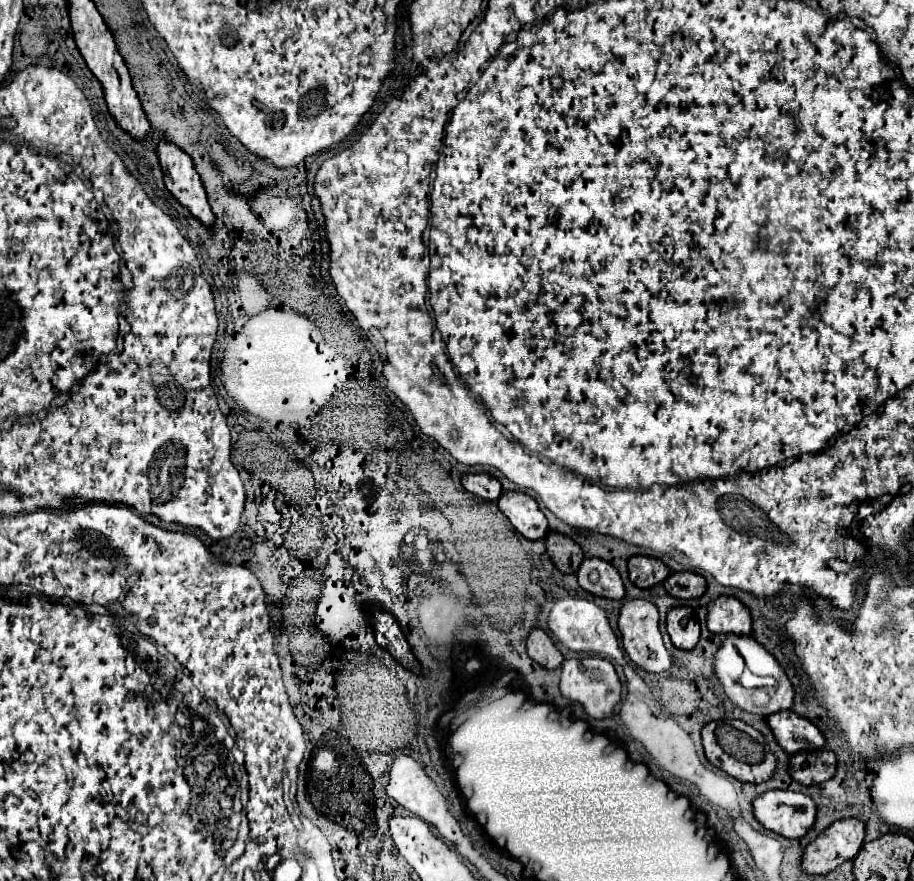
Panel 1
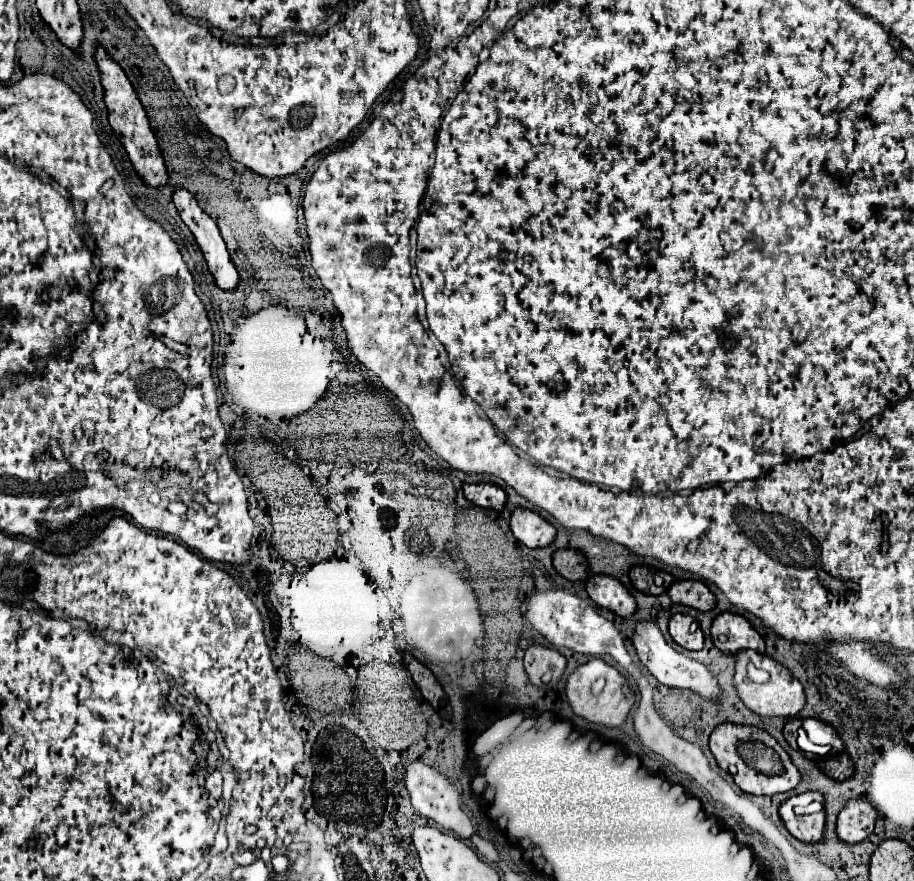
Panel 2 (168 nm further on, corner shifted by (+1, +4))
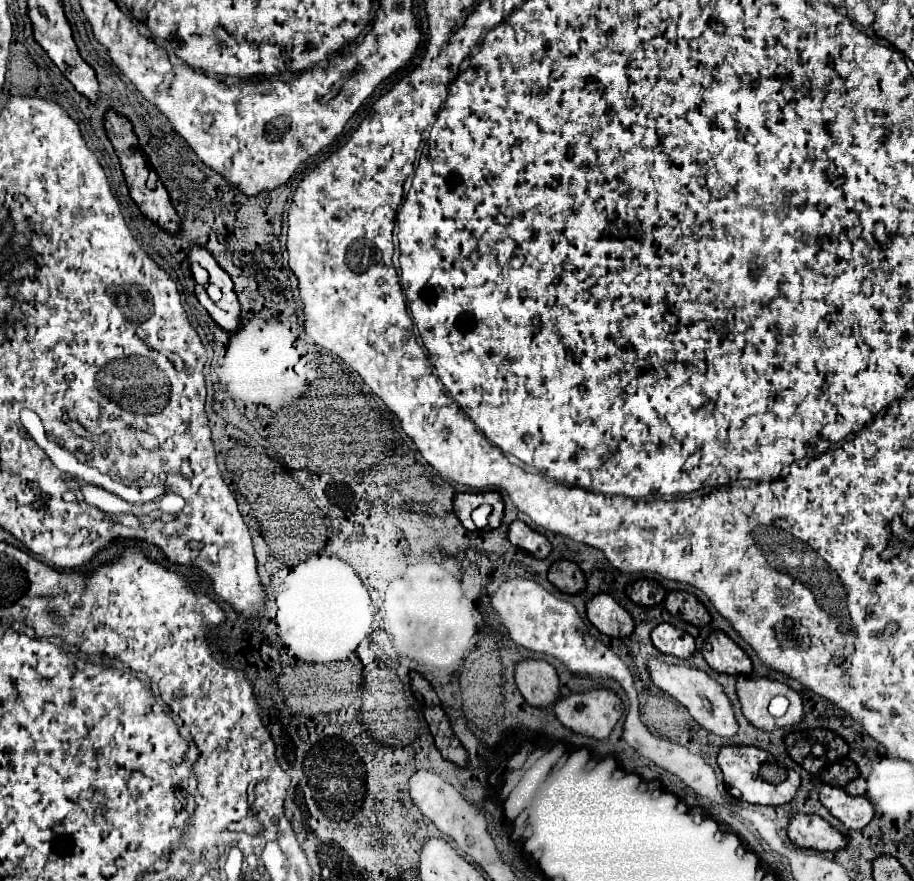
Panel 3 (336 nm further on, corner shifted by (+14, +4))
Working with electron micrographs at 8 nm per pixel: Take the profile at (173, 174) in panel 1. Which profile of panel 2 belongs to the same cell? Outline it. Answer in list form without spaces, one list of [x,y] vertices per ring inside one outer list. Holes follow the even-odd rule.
[[[176,186],[172,200],[180,212],[180,218],[192,230],[196,242],[200,244],[204,258],[208,262],[208,270],[212,272],[218,288],[222,288],[222,290],[236,288],[240,276],[228,256],[226,244],[220,236],[216,222],[200,208],[194,194],[190,194],[186,188]]]

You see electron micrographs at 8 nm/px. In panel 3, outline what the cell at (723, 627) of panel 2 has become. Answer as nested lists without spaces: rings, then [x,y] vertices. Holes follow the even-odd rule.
[[[713,632],[701,650],[707,664],[719,672],[729,676],[751,674],[751,660],[749,656],[723,632]]]

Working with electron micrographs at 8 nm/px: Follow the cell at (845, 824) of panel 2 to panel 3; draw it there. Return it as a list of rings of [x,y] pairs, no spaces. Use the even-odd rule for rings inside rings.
[[[821,786],[821,802],[849,830],[865,828],[873,820],[873,804],[863,796],[851,796],[839,786]]]

